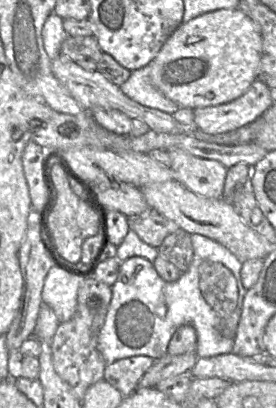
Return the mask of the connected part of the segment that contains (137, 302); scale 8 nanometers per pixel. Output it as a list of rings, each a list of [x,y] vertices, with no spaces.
[[[129,229],[127,235],[117,246],[116,257],[120,263],[119,275],[111,286],[112,299],[105,322],[98,336],[98,350],[106,364],[119,359],[145,355],[155,360],[167,353],[169,341],[182,325],[190,324],[197,335],[195,352],[198,357],[212,357],[232,353],[234,340],[243,308],[247,290],[241,279],[242,263],[226,247],[201,234],[191,234],[193,259],[187,269],[173,282],[167,282],[157,273],[152,262],[156,259],[158,248],[142,241]]]

